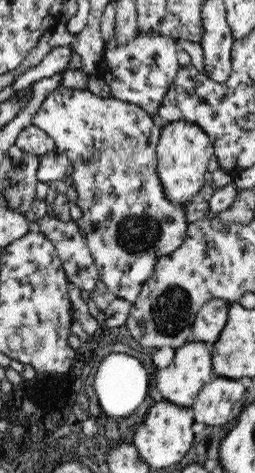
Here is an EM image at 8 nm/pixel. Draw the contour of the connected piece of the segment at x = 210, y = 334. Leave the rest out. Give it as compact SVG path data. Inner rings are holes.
M211 298L209 302L205 302L191 324L194 340L209 345L217 342L227 322L229 306L229 302L220 298Z

